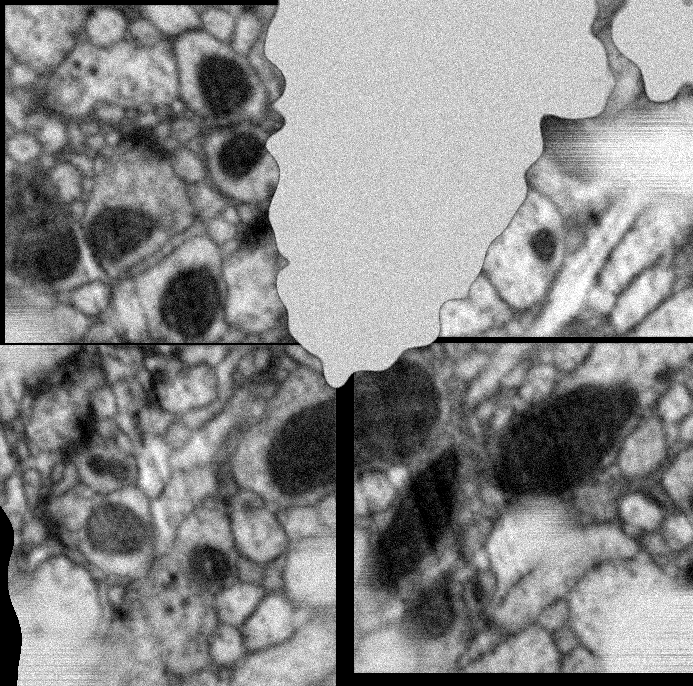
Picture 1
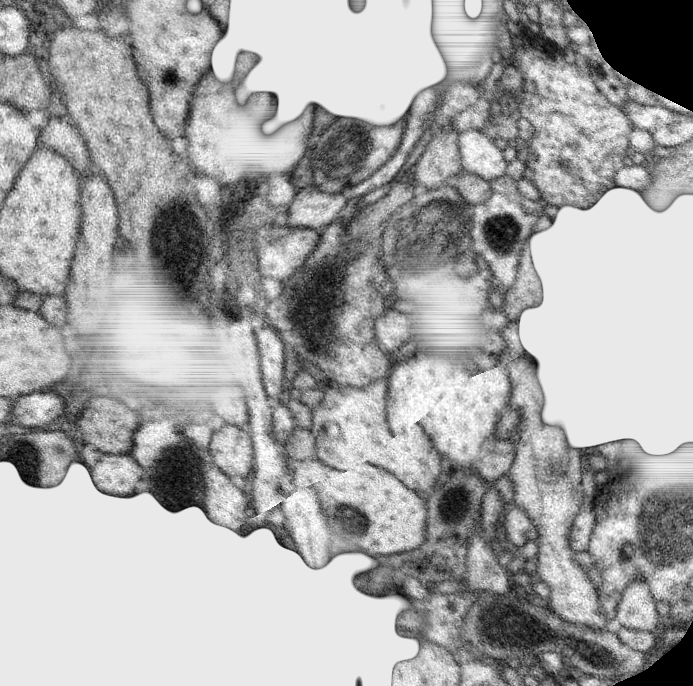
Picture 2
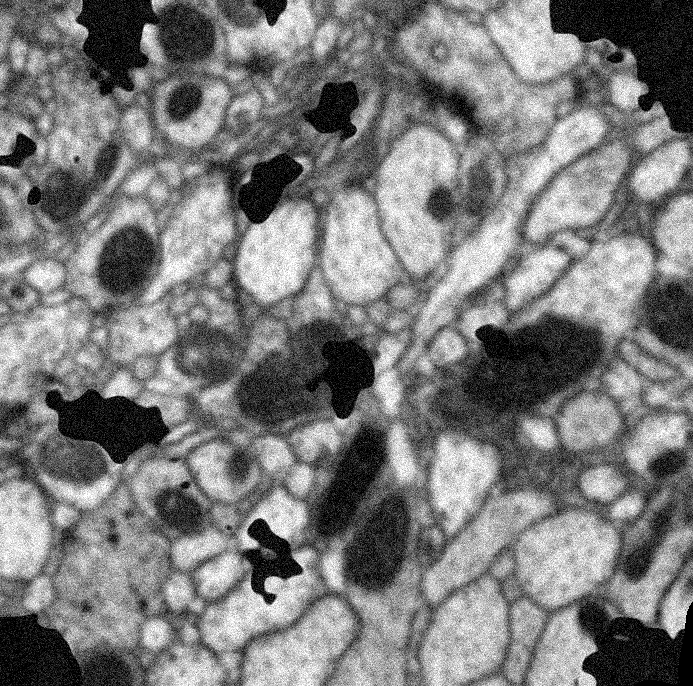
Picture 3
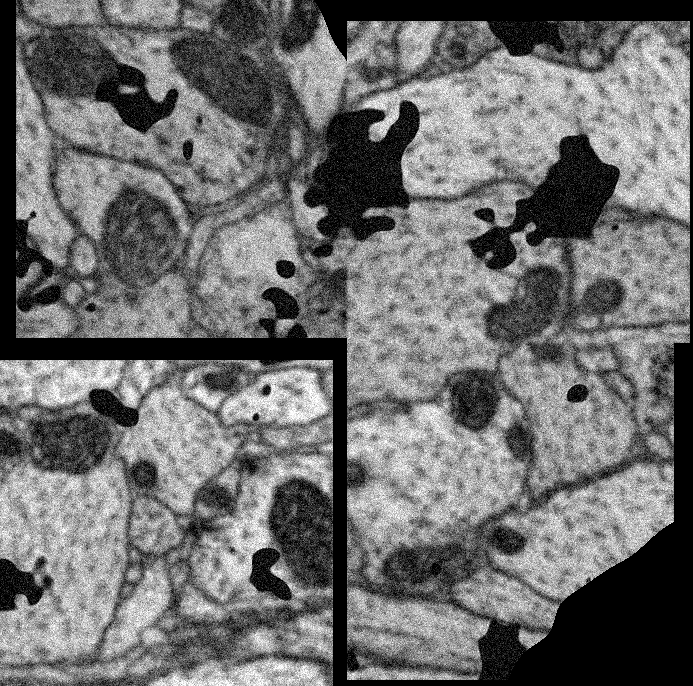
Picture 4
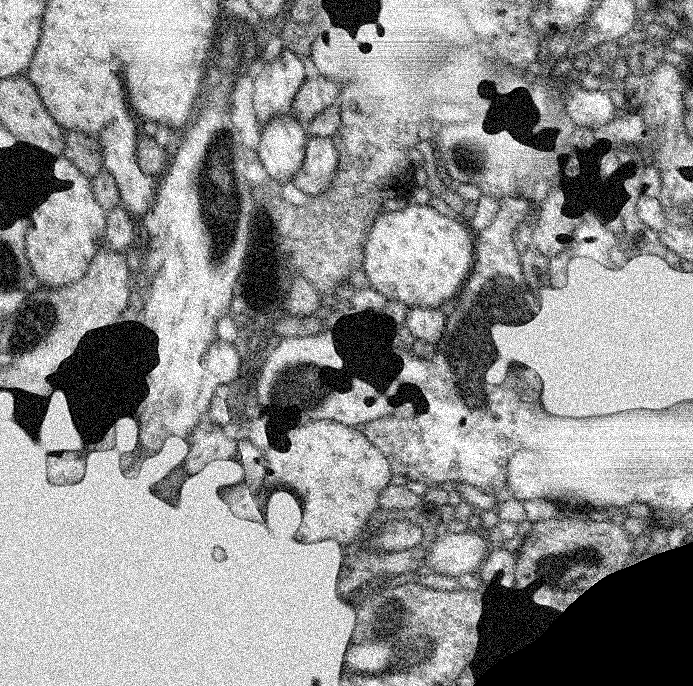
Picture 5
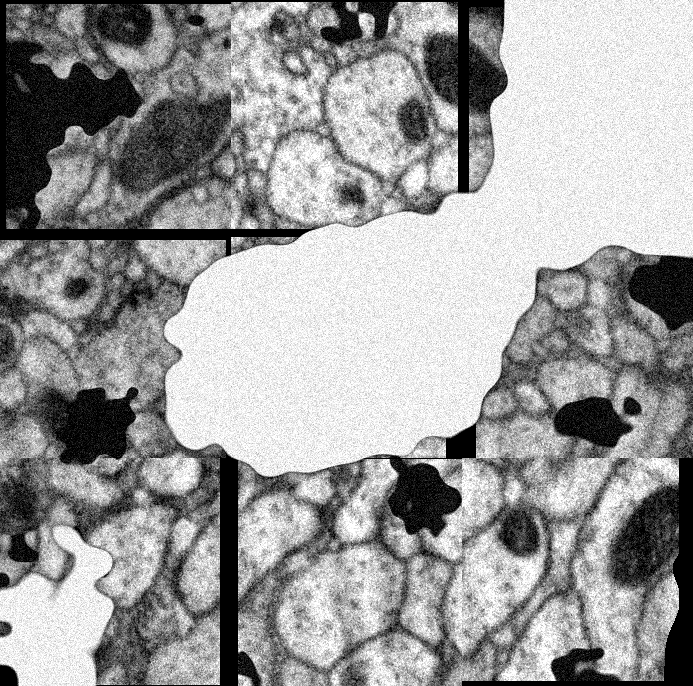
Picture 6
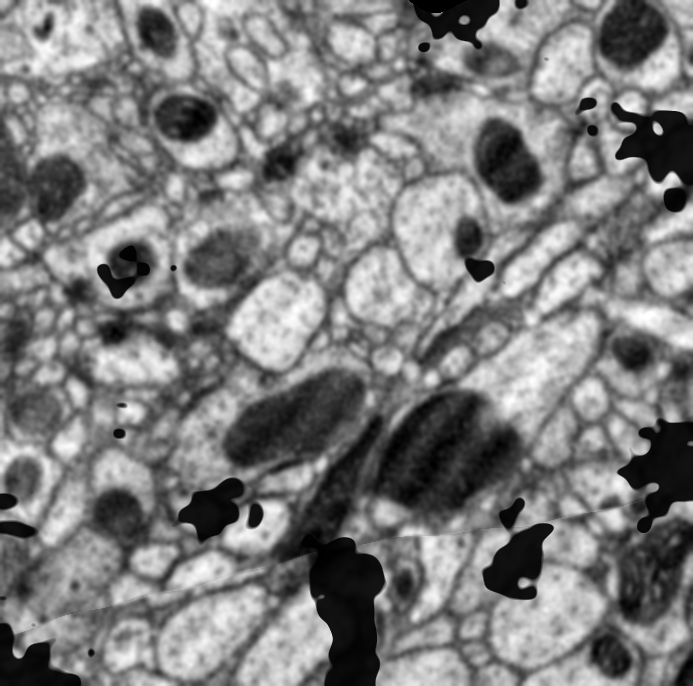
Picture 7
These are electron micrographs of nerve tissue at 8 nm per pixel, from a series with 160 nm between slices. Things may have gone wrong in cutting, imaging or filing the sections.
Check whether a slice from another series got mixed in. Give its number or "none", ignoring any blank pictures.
4

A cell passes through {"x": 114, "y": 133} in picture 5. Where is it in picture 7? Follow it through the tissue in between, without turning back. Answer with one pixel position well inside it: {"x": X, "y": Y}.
{"x": 443, "y": 545}

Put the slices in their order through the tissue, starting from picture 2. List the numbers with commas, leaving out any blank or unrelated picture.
2, 3, 1, 7, 6, 5

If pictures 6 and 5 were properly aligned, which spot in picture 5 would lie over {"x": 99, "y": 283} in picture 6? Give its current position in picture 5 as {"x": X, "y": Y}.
{"x": 457, "y": 180}

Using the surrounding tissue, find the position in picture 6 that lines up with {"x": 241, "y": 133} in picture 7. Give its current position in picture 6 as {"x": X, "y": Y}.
{"x": 176, "y": 34}

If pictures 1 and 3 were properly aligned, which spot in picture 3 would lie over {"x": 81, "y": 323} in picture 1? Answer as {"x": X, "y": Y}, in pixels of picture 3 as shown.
{"x": 27, "y": 292}

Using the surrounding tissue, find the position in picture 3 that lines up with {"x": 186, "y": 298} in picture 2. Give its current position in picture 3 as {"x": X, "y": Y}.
{"x": 404, "y": 462}

